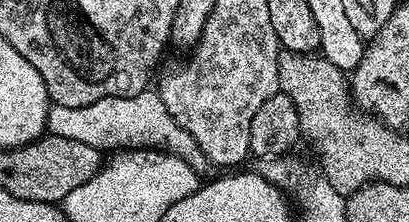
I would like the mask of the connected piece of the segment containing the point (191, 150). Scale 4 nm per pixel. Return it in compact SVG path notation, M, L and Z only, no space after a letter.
M149 88L136 93L132 97L103 97L93 104L83 105L81 108L69 108L66 105L53 103L48 109L47 131L56 136L66 139L81 141L90 147L98 147L101 152L112 152L125 149L160 149L165 153L178 155L180 159L186 160L198 172L207 167L208 161L205 154L198 148L197 141L170 114L166 104L162 103L159 91Z

